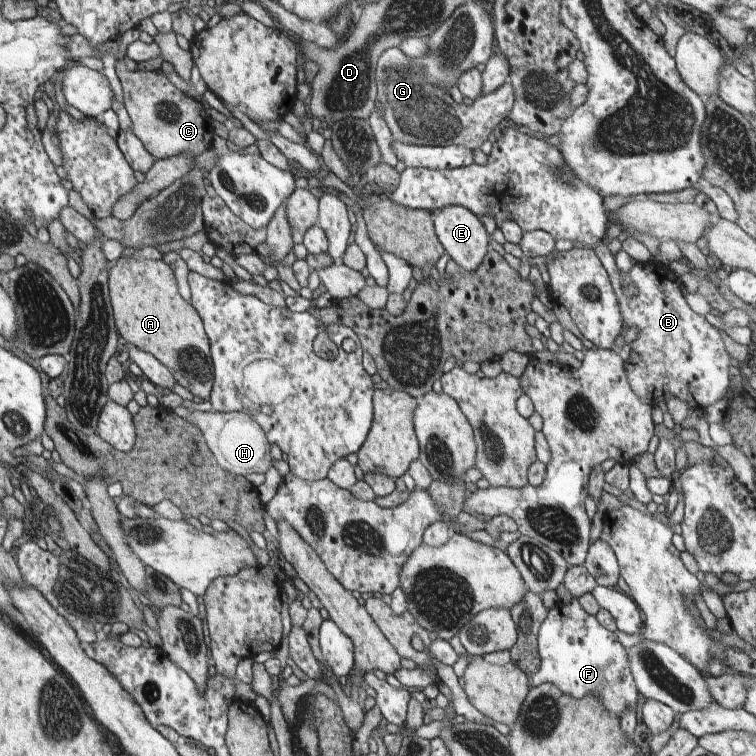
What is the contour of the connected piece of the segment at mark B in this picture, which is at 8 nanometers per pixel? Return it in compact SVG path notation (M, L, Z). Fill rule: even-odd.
M602 243L594 250L609 274L624 324L629 328L638 328L638 338L632 342L630 358L624 364L632 390L653 407L676 396L690 406L689 413L696 416L703 414L708 406L726 396L731 386L732 362L722 334L708 323L705 316L696 314L688 306L684 286L668 267L656 261L636 264L628 272L636 291L628 297L622 285L620 268L616 266L608 246Z

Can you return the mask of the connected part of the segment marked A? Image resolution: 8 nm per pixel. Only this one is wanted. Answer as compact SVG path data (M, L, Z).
M122 256L108 274L108 288L120 341L152 354L171 371L176 383L208 403L214 379L210 342L200 316L181 295L169 264Z

